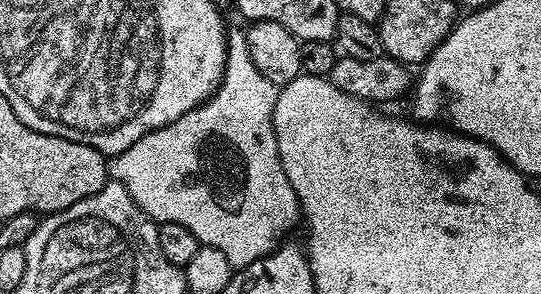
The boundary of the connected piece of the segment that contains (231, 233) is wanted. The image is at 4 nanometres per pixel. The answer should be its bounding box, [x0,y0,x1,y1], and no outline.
[108,28,299,270]

